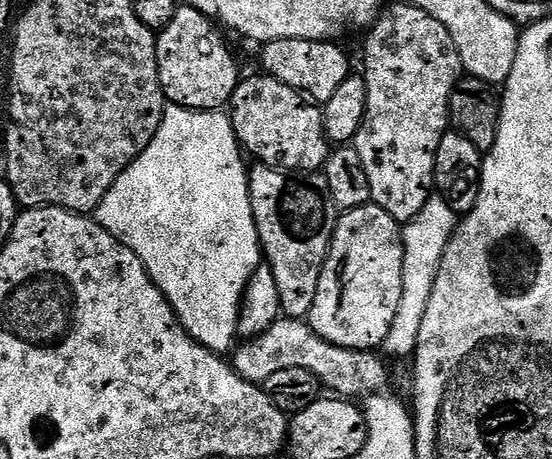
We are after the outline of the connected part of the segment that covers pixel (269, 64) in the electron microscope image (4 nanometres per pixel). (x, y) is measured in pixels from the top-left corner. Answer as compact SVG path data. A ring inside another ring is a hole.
M287 39L286 41L270 41L263 44L260 63L263 74L271 79L282 81L282 85L290 85L290 89L299 91L317 105L323 105L334 97L335 91L346 81L350 74L348 55L340 48L339 42L326 40L306 41L305 39Z

